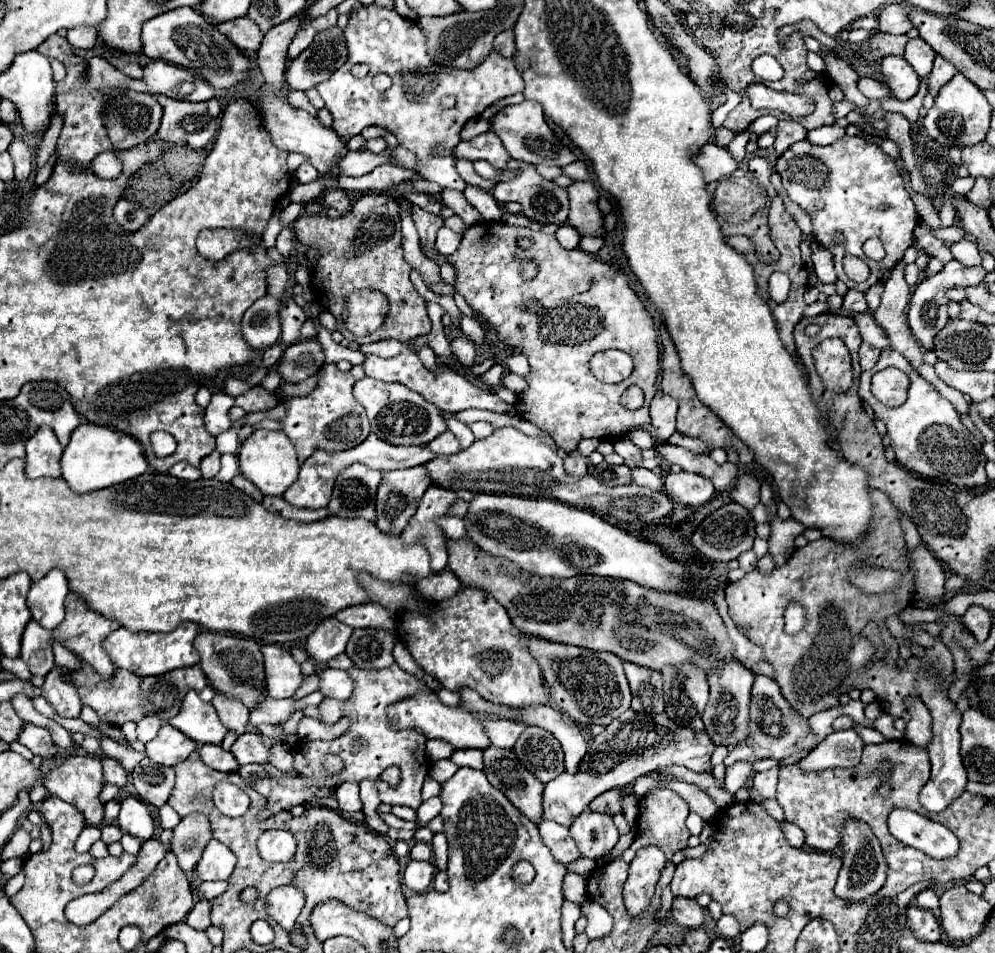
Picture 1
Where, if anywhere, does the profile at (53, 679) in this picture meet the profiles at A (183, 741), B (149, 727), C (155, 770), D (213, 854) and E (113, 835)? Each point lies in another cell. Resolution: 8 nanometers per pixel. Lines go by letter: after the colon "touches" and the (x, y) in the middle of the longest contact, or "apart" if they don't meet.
A: apart
B: apart
C: apart
D: apart
E: apart

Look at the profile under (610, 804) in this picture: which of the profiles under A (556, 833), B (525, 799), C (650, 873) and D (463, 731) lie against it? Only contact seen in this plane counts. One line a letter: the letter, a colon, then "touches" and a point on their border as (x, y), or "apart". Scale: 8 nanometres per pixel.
A: apart
B: apart
C: apart
D: apart

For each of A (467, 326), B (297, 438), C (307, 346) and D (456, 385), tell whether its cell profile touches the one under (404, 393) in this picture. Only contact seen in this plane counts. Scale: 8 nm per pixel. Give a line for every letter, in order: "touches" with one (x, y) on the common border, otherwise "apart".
A: apart
B: touches (362, 406)
C: apart
D: touches (409, 389)

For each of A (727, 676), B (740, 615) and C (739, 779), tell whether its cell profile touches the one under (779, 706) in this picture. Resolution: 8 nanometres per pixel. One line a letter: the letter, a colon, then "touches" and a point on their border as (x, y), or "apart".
A: touches (749, 715)
B: touches (788, 701)
C: touches (738, 761)

